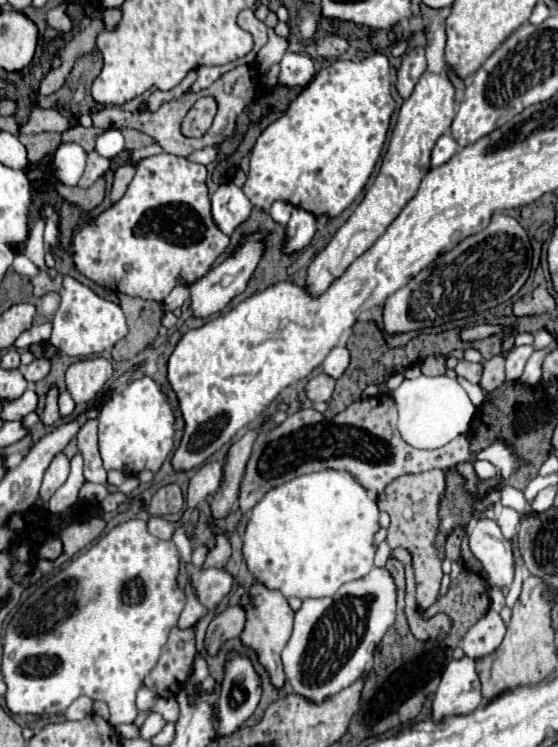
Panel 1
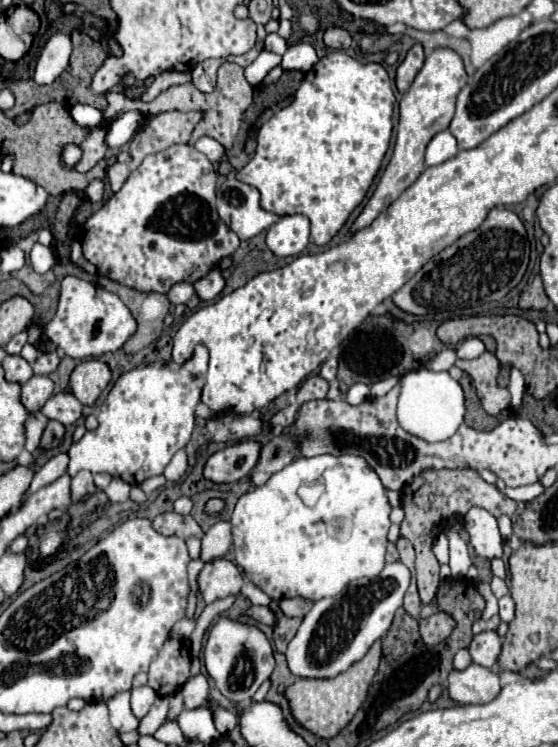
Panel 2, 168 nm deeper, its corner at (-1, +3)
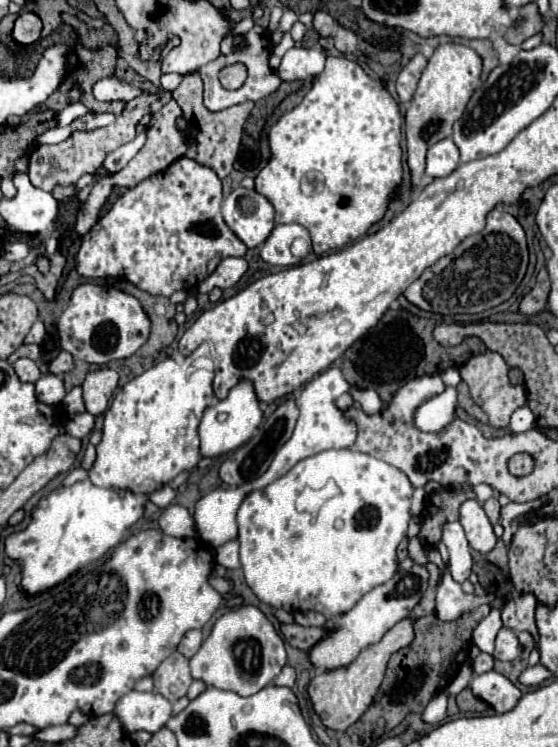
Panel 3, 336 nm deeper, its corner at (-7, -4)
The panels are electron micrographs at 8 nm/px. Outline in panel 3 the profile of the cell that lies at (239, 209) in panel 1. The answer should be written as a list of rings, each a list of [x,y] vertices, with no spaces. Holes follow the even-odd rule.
[[[234,189],[222,203],[222,217],[248,249],[262,245],[274,229],[274,207],[254,189]]]

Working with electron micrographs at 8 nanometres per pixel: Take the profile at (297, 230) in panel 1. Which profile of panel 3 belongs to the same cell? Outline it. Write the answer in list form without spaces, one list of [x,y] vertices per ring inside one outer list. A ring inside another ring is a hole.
[[[290,223],[290,225],[276,225],[274,231],[270,233],[270,237],[264,241],[260,255],[264,261],[272,263],[272,265],[280,265],[280,267],[290,267],[296,265],[298,259],[290,253],[290,245],[294,239],[310,239],[310,233],[298,225],[298,223]]]

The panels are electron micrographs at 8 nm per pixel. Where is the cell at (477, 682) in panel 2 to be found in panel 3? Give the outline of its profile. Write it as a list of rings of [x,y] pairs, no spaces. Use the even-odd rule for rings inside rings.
[[[496,671],[476,675],[470,683],[470,689],[474,697],[486,701],[496,713],[510,711],[516,705],[518,697],[522,695],[520,689],[510,679],[506,679]]]

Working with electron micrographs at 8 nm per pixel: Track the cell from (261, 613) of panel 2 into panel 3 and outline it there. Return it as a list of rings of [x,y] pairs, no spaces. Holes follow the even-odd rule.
[[[282,625],[282,635],[284,639],[296,647],[296,649],[302,649],[302,651],[308,651],[310,647],[314,647],[324,635],[326,631],[322,627],[302,627],[302,625]]]

